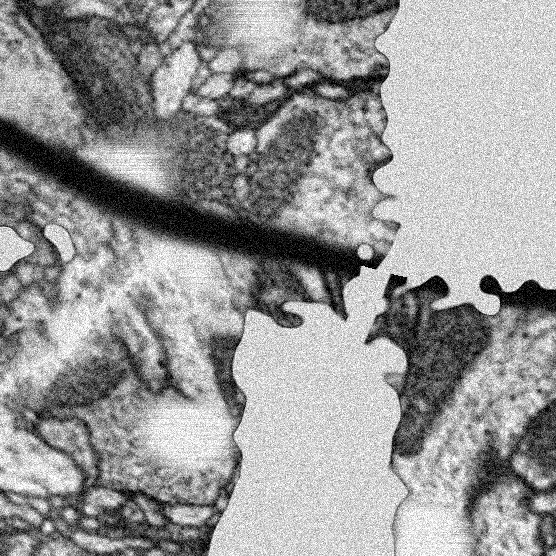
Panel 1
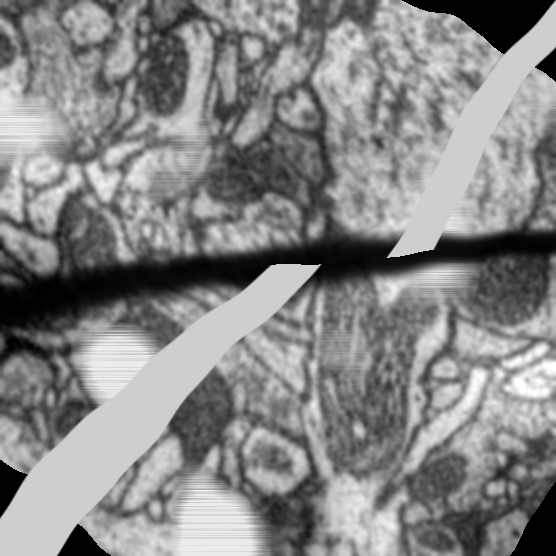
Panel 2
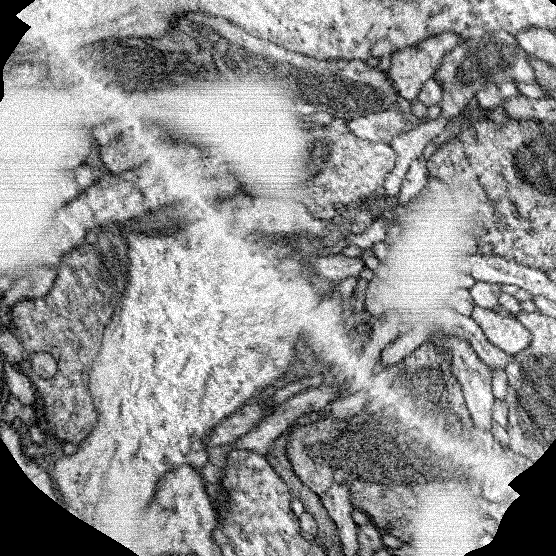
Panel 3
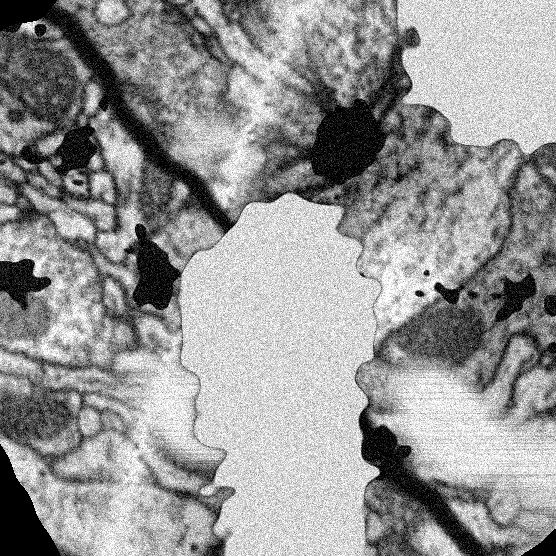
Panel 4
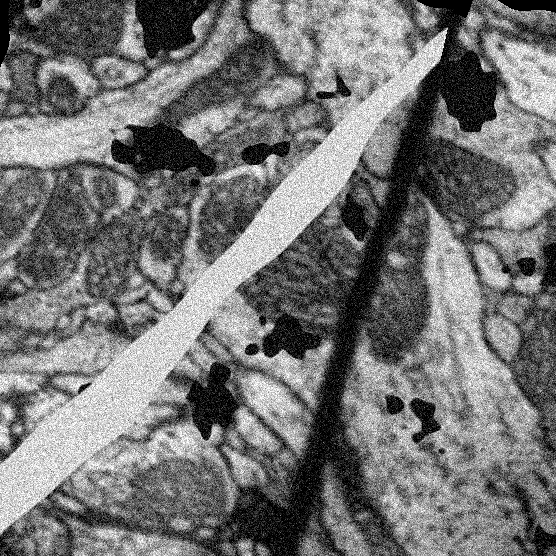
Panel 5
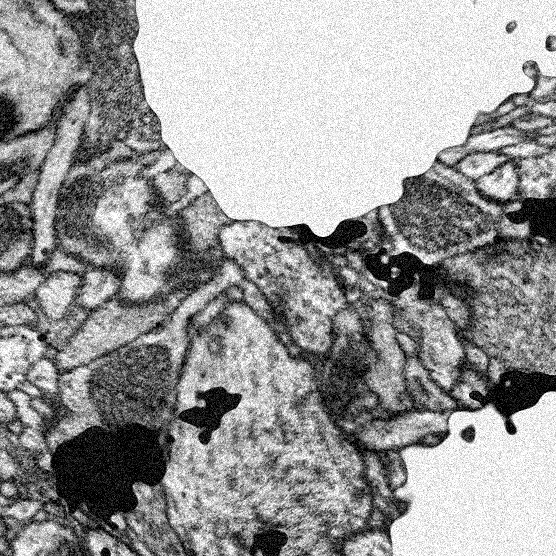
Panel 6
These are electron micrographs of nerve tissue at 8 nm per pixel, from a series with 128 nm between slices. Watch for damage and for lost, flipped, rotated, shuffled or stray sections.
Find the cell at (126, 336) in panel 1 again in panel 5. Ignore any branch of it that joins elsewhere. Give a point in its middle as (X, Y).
(490, 268)

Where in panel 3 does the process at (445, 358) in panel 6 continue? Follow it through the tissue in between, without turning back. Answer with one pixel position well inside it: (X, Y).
(336, 503)

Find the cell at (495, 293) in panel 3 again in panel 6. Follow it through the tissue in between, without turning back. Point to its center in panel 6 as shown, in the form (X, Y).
(520, 150)

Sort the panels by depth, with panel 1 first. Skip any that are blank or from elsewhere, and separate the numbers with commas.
1, 5, 2, 6, 4, 3

